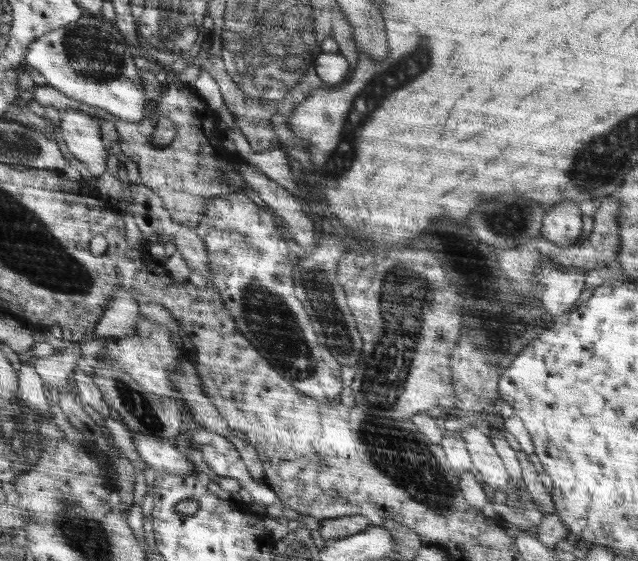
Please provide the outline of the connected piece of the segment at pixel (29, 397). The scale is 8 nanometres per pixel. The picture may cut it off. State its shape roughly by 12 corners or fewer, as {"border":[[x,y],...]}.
{"border":[[33,366],[20,373],[24,410],[49,414],[46,386]]}

